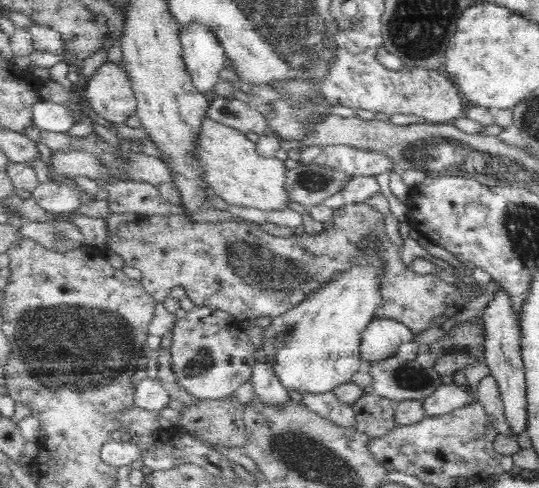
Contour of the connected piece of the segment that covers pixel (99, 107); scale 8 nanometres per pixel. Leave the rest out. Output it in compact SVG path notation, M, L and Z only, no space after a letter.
M106 61L85 84L80 85L92 109L112 123L126 123L137 111L137 101L126 68L121 63Z

